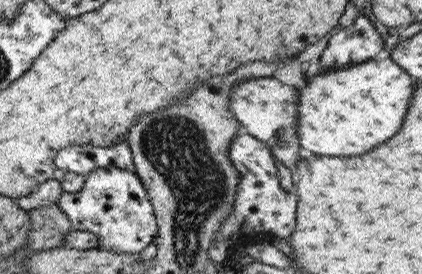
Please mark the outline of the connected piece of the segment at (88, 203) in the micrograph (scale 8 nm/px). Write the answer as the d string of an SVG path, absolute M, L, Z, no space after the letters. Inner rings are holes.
M114 165L94 169L85 177L82 189L77 193L63 193L60 207L70 218L72 230L89 231L98 235L99 249L108 249L114 253L141 253L158 233L155 207L151 198L132 171L119 169Z

